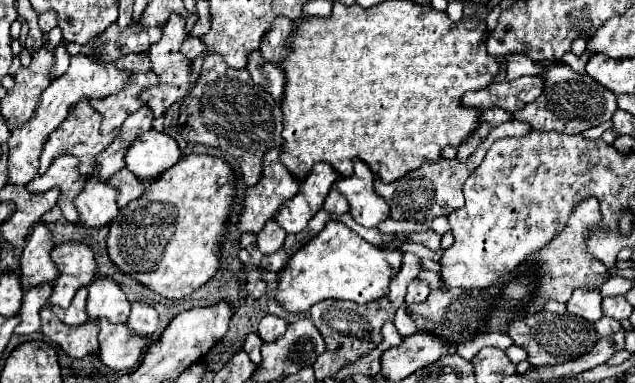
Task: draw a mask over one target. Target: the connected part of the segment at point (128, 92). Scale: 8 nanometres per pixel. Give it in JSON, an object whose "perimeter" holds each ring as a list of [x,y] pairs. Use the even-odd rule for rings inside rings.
{"perimeter":[[[131,79],[131,83],[127,83],[127,87],[123,91],[119,91],[119,95],[95,99],[95,103],[91,103],[103,115],[103,123],[101,123],[103,133],[111,133],[113,129],[119,129],[131,113],[135,113],[139,107],[143,107],[143,101],[139,97],[141,91],[143,91],[143,87],[139,87]]]}

